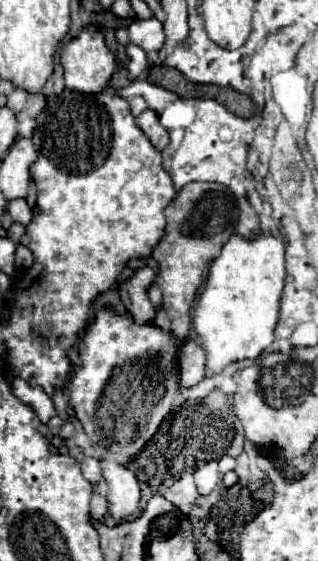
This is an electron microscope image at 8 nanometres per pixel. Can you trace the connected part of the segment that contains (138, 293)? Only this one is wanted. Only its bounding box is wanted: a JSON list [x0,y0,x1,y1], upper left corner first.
[119,267,155,323]

